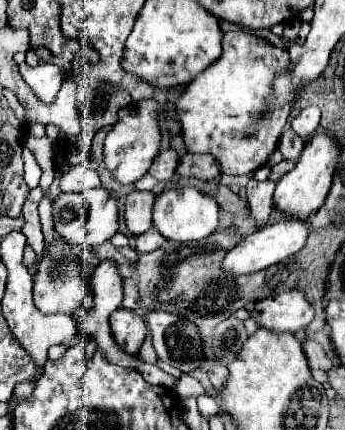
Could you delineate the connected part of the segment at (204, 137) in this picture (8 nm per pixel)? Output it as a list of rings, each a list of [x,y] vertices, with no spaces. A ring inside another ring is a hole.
[[[243,30],[225,32],[223,52],[219,60],[203,70],[197,78],[193,78],[187,84],[185,92],[175,100],[175,110],[187,152],[211,154],[219,162],[221,174],[229,176],[251,174],[253,170],[263,166],[269,154],[277,148],[277,140],[285,128],[289,110],[277,110],[277,114],[269,118],[269,126],[265,126],[265,130],[261,130],[257,138],[241,138],[241,134],[245,126],[253,122],[253,114],[257,114],[261,98],[269,94],[273,74],[277,74],[277,70],[285,70],[287,64],[287,50],[271,46],[267,40]]]

